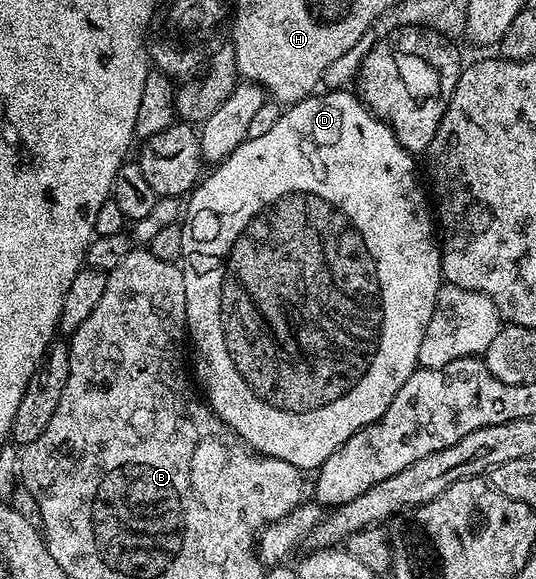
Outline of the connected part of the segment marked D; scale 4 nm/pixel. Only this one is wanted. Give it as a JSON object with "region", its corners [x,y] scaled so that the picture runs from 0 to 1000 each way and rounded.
{"region":[[[614,155],[604,161],[608,166],[573,166],[556,180],[537,181],[498,231],[451,240],[450,250],[351,333],[353,375],[347,380],[343,375],[338,396],[341,439],[334,461],[349,508],[345,565],[356,596],[356,622],[368,627],[364,649],[371,663],[375,655],[381,689],[399,715],[463,774],[491,788],[543,798],[543,805],[563,812],[597,808],[618,784],[625,784],[625,777],[632,777],[632,770],[640,770],[640,763],[647,763],[647,756],[709,725],[722,701],[729,701],[744,667],[752,667],[752,660],[759,660],[782,634],[782,598],[789,598],[789,577],[797,556],[804,556],[812,515],[826,489],[812,373],[795,326],[789,318],[785,326],[778,313],[780,278],[778,283],[771,278],[776,276],[772,264],[761,263],[743,245],[724,214],[705,207],[653,159]]]}

